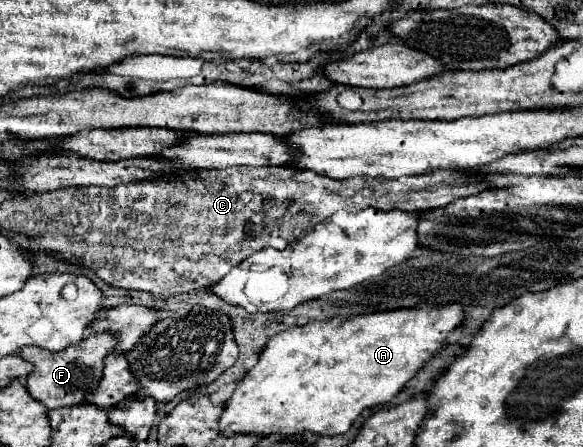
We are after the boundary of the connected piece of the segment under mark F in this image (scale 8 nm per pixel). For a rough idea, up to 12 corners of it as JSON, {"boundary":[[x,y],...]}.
{"boundary":[[113,334],[61,354],[25,346],[25,388],[47,410],[81,404],[97,388]]}

